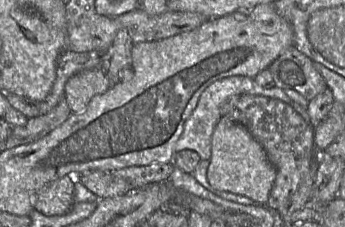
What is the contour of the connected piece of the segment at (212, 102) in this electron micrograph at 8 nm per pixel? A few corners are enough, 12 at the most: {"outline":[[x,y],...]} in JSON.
{"outline":[[241,75],[210,84],[185,121],[174,150],[211,157],[221,106],[232,96],[278,99],[306,121],[306,108],[279,87],[264,88]]}

